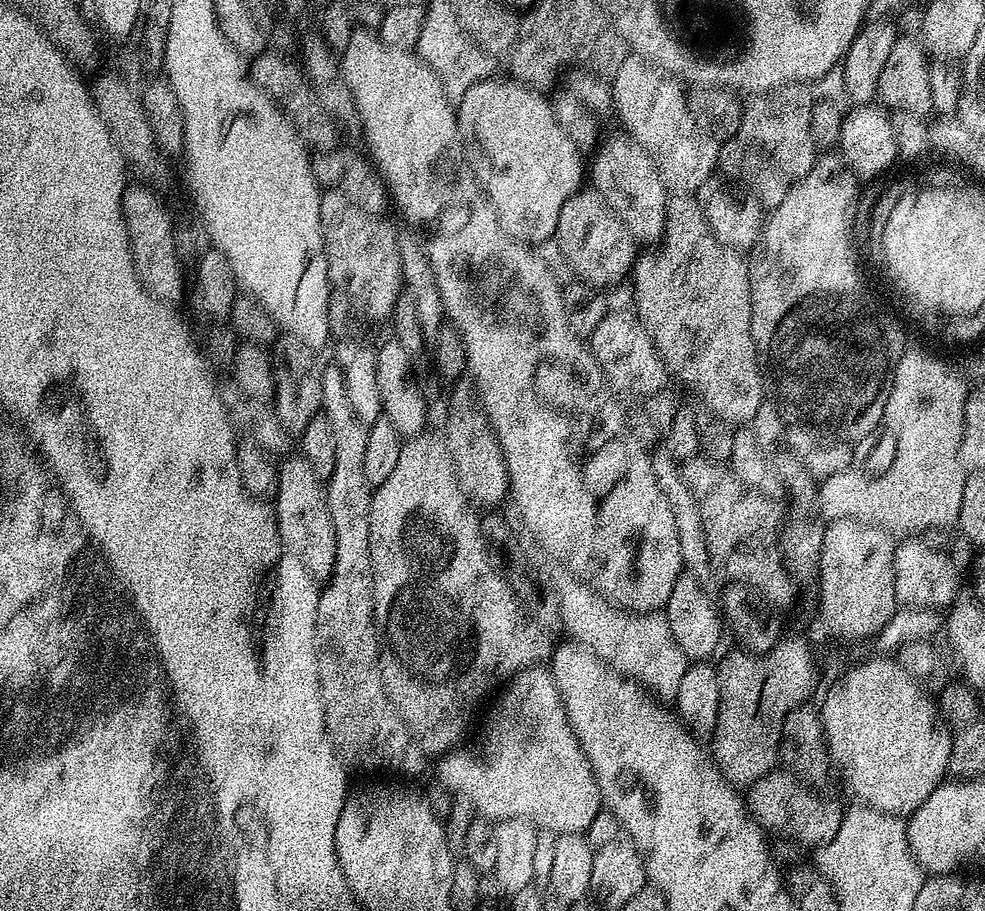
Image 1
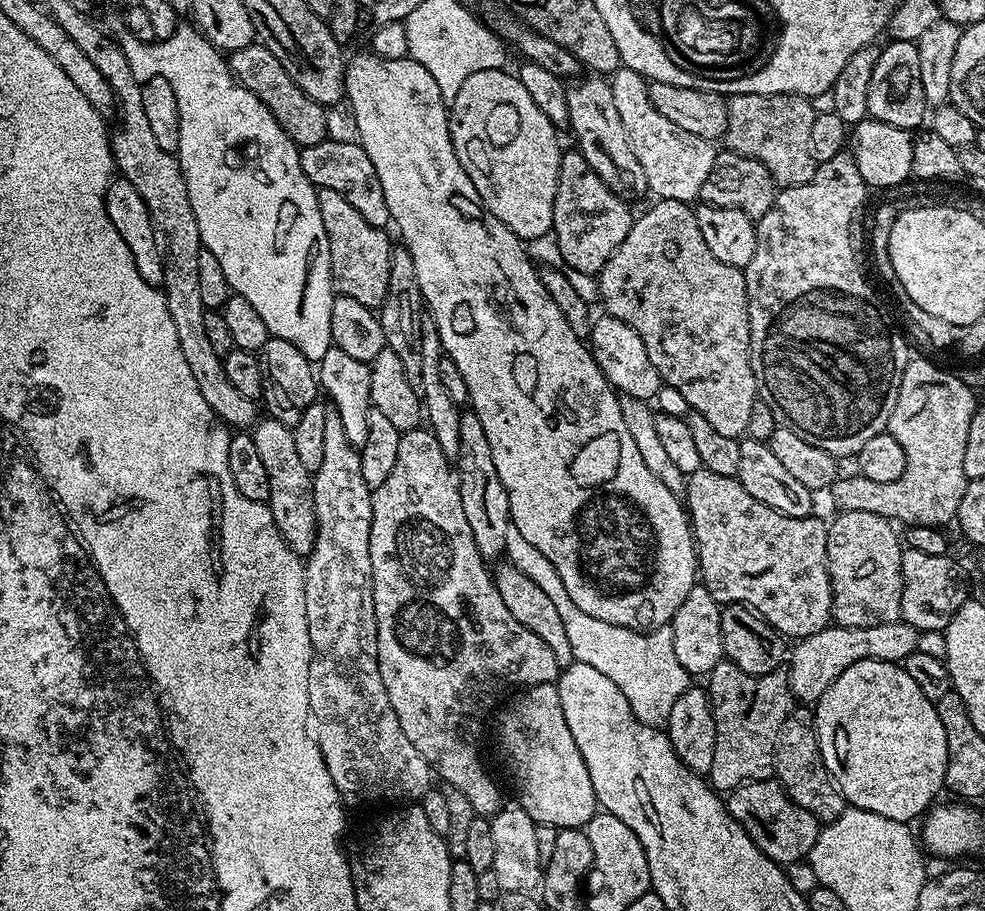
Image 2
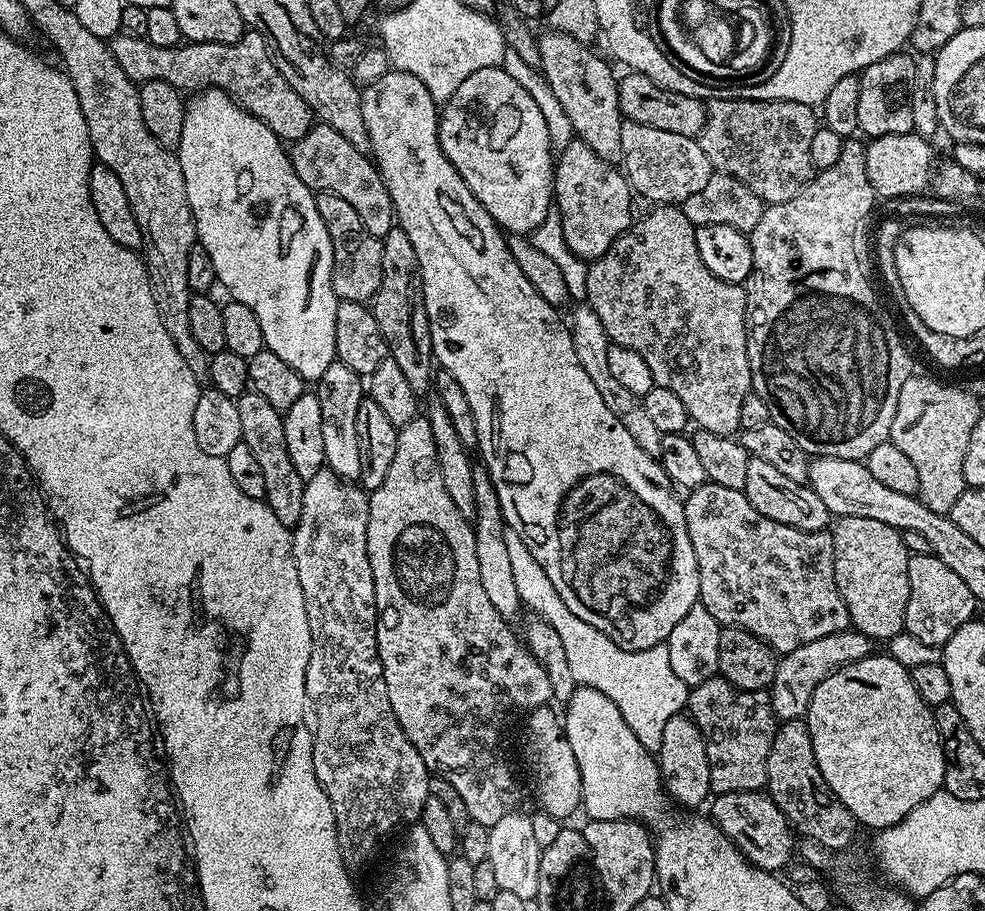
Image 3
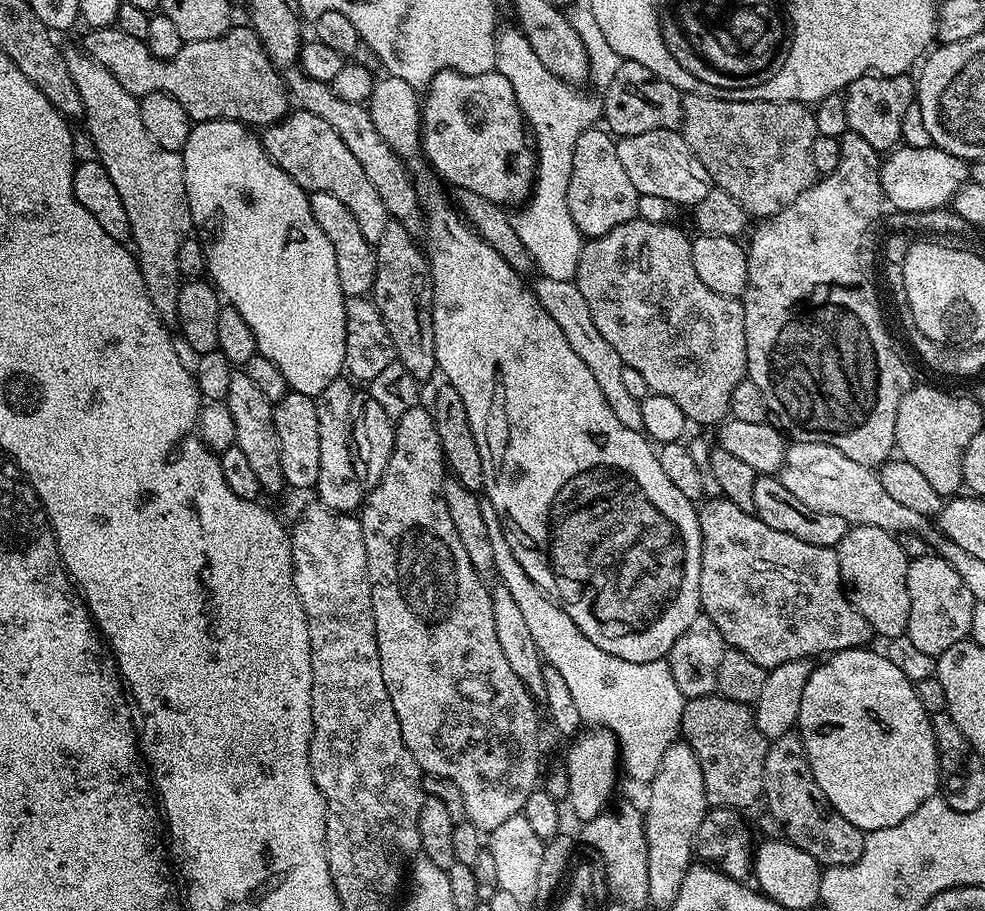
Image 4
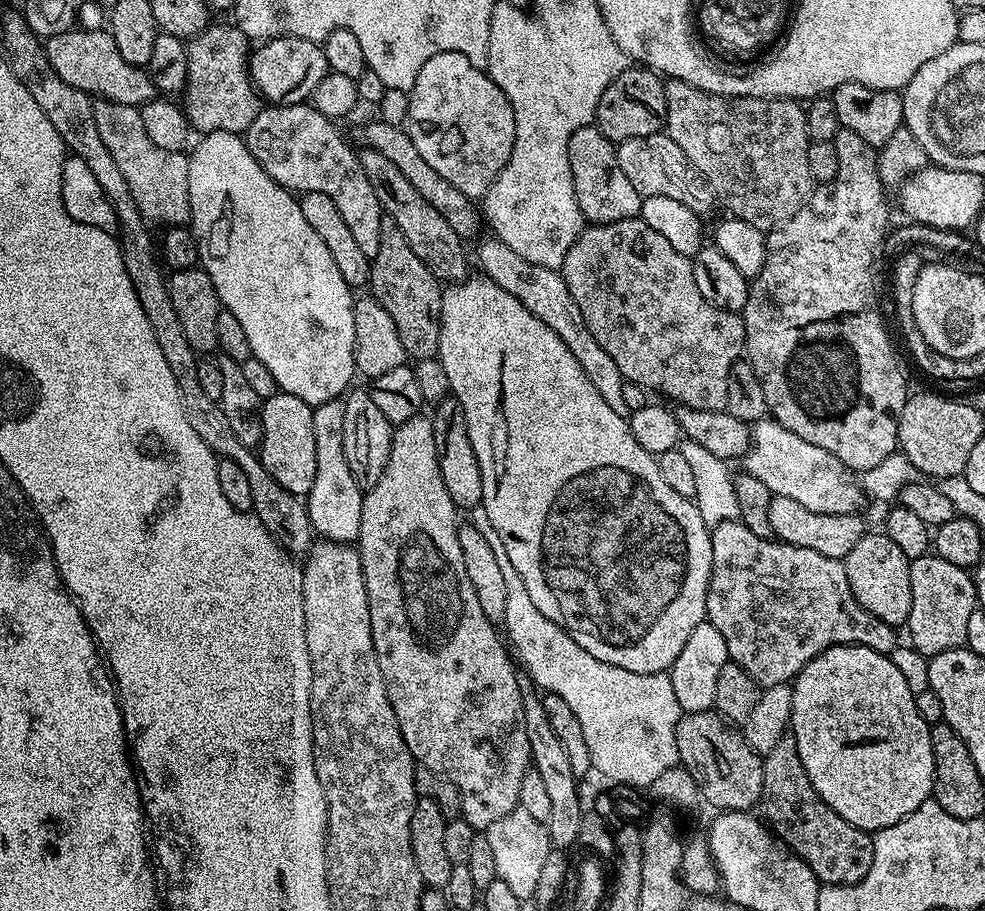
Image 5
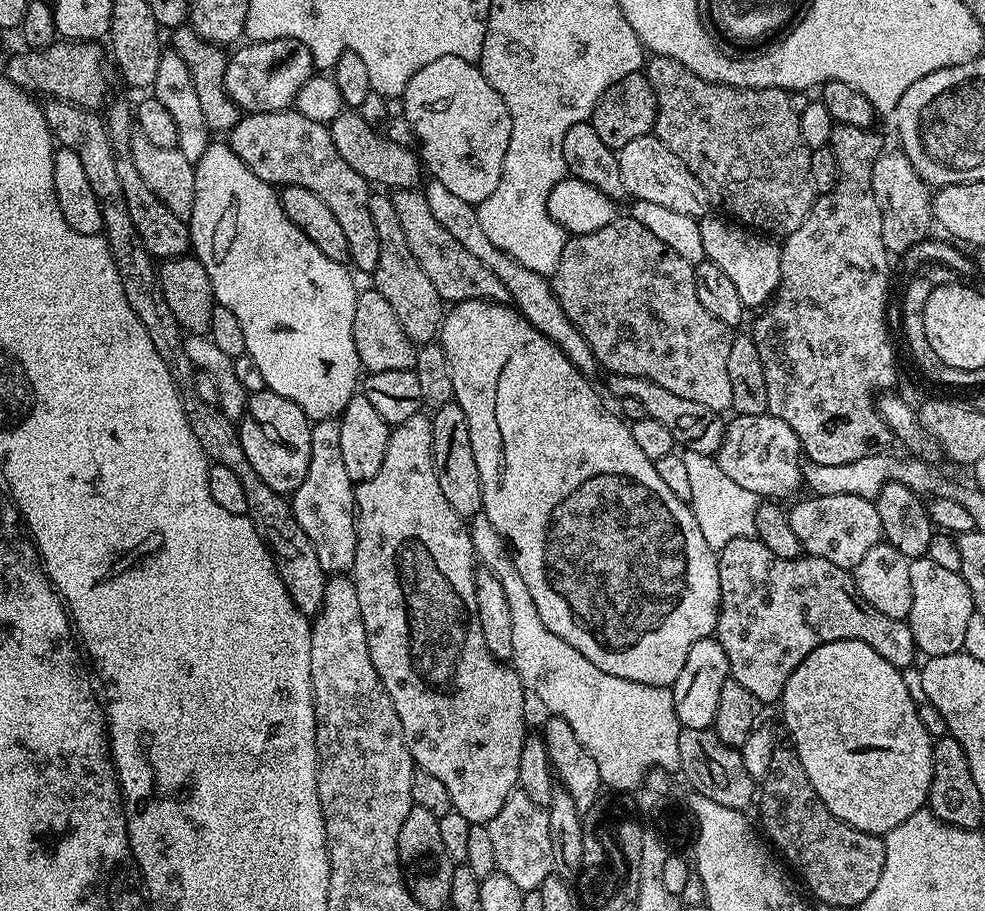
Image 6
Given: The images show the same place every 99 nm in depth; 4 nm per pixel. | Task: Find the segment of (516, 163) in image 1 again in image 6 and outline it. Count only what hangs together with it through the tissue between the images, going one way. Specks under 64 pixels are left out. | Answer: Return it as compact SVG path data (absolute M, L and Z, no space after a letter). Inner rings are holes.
M457 56L434 58L430 66L422 66L414 78L406 86L402 97L404 116L412 127L414 135L420 139L418 155L423 167L428 168L431 179L442 182L450 194L458 194L466 202L479 205L490 194L494 194L494 186L498 186L498 178L502 178L502 166L506 158L506 150L510 142L512 119L510 110L506 110L506 102L473 61L463 60Z

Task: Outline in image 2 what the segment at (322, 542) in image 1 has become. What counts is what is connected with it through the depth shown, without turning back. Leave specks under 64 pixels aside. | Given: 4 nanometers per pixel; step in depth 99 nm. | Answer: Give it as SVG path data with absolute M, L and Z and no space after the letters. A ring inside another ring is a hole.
M260 418L252 425L250 431L254 438L254 447L258 450L258 455L262 457L262 462L266 465L266 474L270 477L270 498L266 502L268 509L274 514L274 522L284 535L284 540L290 546L290 550L294 550L297 556L306 558L316 546L316 510L312 497L313 473L308 472L305 464L298 458L291 428L271 418Z

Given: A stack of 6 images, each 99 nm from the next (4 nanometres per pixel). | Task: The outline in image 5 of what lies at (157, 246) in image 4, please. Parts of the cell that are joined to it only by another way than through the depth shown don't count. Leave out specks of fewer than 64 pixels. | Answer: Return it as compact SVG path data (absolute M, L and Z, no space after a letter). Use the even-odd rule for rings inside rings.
M97 99L92 109L98 134L106 150L110 150L110 158L114 158L118 170L122 170L126 186L130 186L130 194L134 194L134 202L138 202L138 210L145 221L163 226L187 225L192 219L188 156L184 152L162 150L162 146L157 146L146 134L146 126L142 126L139 107Z

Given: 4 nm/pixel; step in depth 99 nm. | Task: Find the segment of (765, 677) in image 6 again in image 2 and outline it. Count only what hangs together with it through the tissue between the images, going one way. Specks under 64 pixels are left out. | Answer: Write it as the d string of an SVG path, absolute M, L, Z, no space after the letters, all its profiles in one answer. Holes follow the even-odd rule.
M700 467L697 472L691 473L686 480L686 511L692 528L692 539L696 545L696 559L698 561L698 576L704 588L710 590L710 594L721 604L745 604L753 608L775 632L785 638L803 638L810 634L818 634L818 630L829 627L832 620L832 587L828 581L828 555L826 554L826 542L828 541L828 524L820 521L816 514L806 518L790 518L762 502L758 498L746 494L746 490L740 485L735 476L726 474L714 474L714 470L706 470Z

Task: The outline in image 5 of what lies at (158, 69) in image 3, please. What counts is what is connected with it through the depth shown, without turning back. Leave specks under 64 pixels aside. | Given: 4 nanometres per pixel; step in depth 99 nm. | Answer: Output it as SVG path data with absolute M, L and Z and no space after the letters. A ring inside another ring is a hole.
M212 22L187 41L187 46L188 85L182 93L182 107L188 115L189 125L195 131L197 128L197 133L200 134L218 130L241 134L247 132L250 122L254 122L262 107L262 97L248 75L248 37L242 34L242 30L235 23ZM77 26L66 34L54 34L43 41L44 53L58 78L70 82L78 90L101 100L113 100L119 104L140 107L155 99L156 91L151 76L145 69L134 67L122 58L111 32L100 28Z

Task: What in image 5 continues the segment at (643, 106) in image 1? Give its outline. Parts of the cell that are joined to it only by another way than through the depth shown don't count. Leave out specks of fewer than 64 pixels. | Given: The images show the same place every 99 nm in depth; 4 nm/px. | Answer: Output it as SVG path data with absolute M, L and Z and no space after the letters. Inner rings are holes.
M655 132L642 138L621 140L616 144L616 153L618 166L622 166L626 178L630 178L634 190L638 190L641 197L661 195L674 198L675 201L682 202L690 210L699 214L706 214L711 210L712 204L717 203L712 188L701 176L699 170L688 161L686 154L682 154L678 142L674 142L664 132Z

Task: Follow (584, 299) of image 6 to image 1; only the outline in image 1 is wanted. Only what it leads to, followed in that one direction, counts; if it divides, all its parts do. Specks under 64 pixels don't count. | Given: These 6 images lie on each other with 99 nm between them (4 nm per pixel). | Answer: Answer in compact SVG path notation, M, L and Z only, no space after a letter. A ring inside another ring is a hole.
M669 195L664 237L651 250L637 255L630 273L631 284L632 296L636 299L635 315L650 334L671 379L685 384L696 395L695 399L725 424L747 425L766 400L766 377L756 357L752 337L748 261L737 249L718 242L695 195Z

